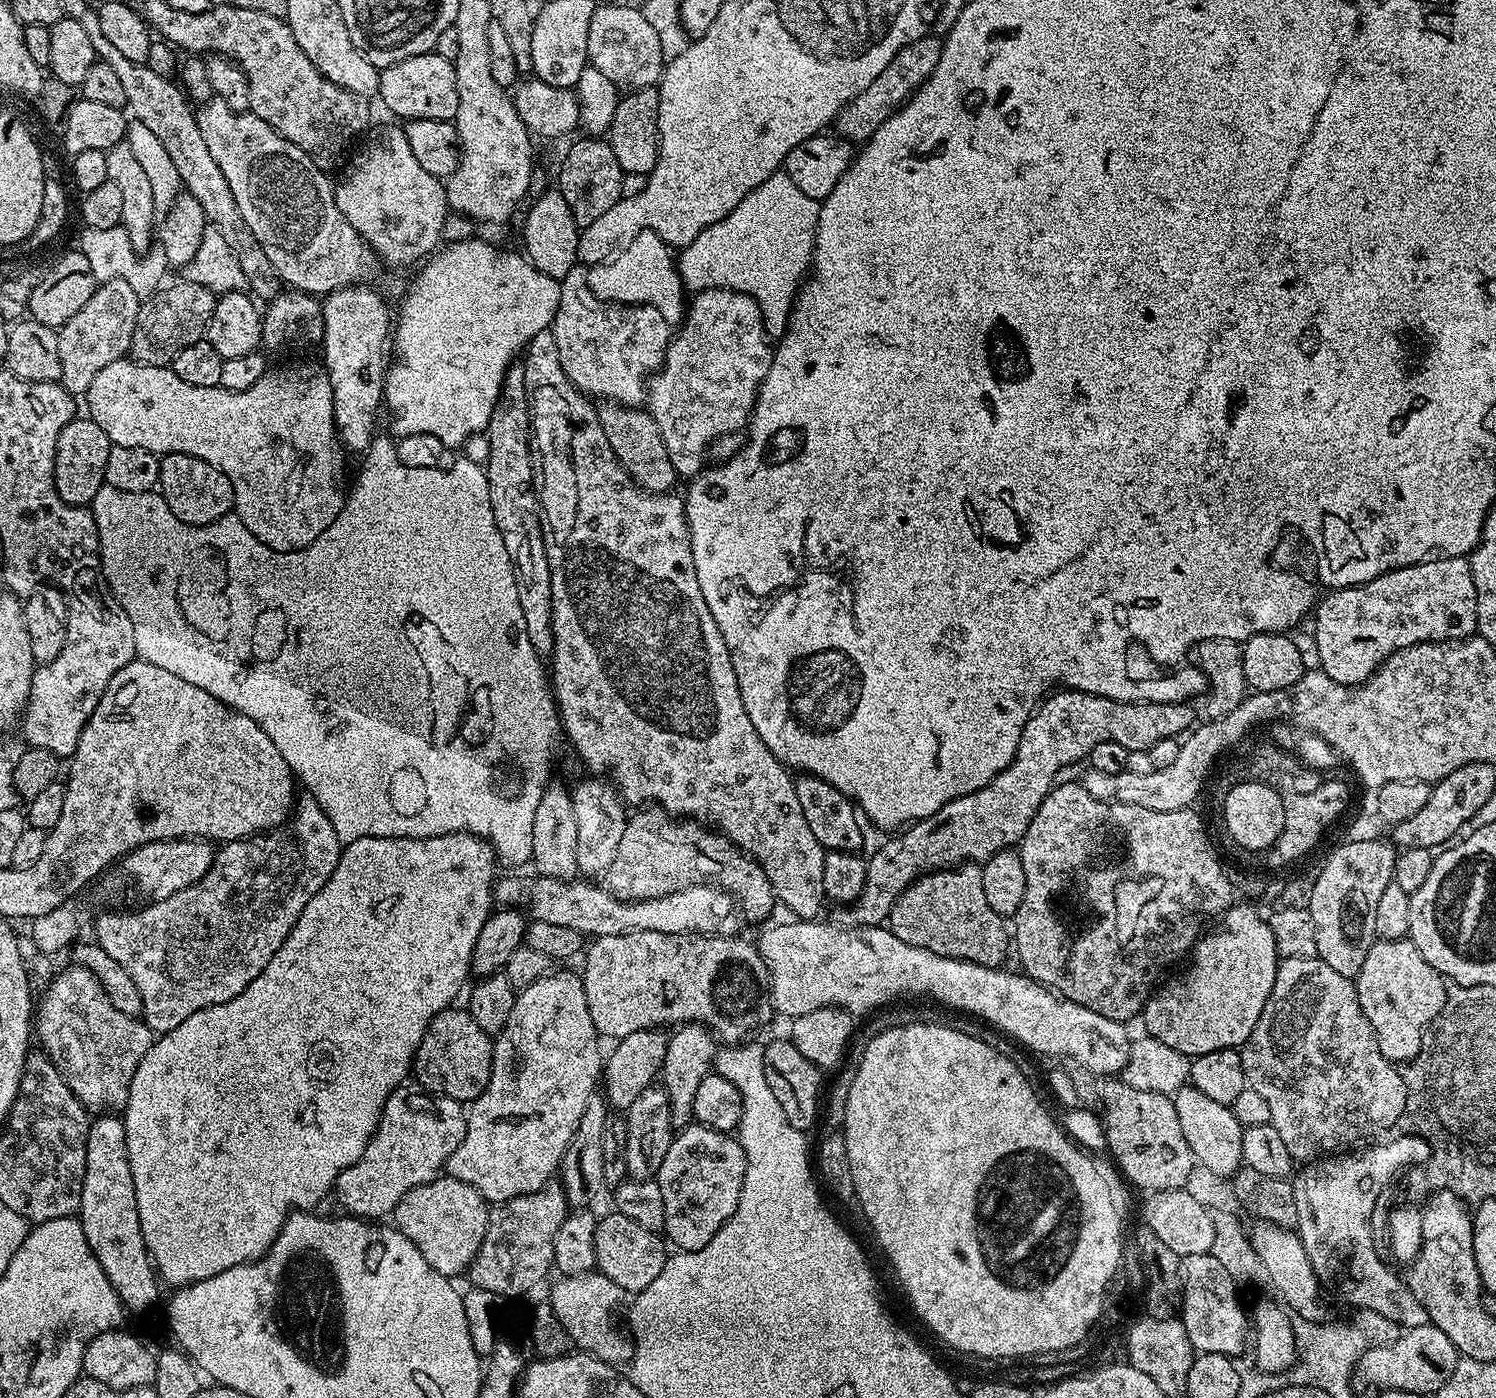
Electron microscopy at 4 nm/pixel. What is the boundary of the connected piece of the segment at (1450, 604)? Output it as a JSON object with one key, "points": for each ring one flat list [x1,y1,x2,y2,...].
{"points":[[1463,556,1429,558,1405,568,1395,568,1393,572,1382,574,1365,584,1357,584,1354,588,1338,588,1327,594,1329,596,1325,600,1323,597,1314,608,1316,656,1320,659,1319,671,1339,684,1364,684,1399,648,1466,640,1477,631,1476,587,1471,563]]}

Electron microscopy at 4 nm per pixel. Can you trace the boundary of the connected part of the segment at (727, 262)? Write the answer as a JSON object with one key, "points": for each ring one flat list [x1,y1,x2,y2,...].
{"points":[[775,172,762,186,758,186,726,218,714,226,702,230,694,242,678,252,678,269,685,289,693,293,706,288,729,288,732,292,744,292,756,299,764,316,764,331,769,337,779,338,788,331,788,317,800,285,804,283,812,266,812,251,816,245,816,227,820,225,820,204,814,198,806,198,787,172]]}

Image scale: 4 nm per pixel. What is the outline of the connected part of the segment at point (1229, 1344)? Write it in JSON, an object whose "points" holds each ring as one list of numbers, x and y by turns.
{"points":[[1211,1252,1190,1254,1178,1264,1178,1279,1182,1285,1182,1311,1178,1319,1197,1353,1209,1352,1233,1358,1239,1357,1244,1339,1250,1336,1250,1320,1244,1317,1244,1308,1236,1297,1237,1281,1214,1258]]}

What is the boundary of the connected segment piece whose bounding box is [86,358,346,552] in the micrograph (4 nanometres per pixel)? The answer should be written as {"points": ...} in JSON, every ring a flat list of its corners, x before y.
{"points":[[125,358,118,362,110,362,110,366,98,370,94,382,90,382,86,393,86,401,88,400,87,415,94,422,98,422,98,426,102,426,102,430,106,430,106,434,112,439,115,446,134,446,157,454,185,452,210,462,210,466,222,470,222,474,226,474,226,478,230,478,230,486,234,490,234,498,232,499,234,515,240,519,242,526,246,526,246,530,250,530,250,534,254,534,254,538,258,538,258,542,262,542,270,550,297,552,306,546,310,546,310,542,314,542,314,538,318,538,318,534,322,534,322,530,326,530,330,526,330,522,334,522,334,518,338,518,338,514,344,508,346,499,344,456,346,457,346,452,340,443,339,436,336,434,330,378,323,367,316,363,296,364,293,368,275,368,273,367,265,372,262,378,258,378,258,382,254,382,254,386,250,386,250,390,235,392,219,386,215,388,190,386,190,382,182,382,182,378,178,378,178,374,174,374,171,367,146,366,145,364,137,364,131,358]]}

